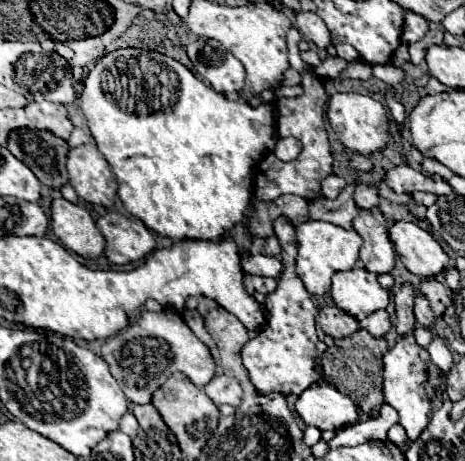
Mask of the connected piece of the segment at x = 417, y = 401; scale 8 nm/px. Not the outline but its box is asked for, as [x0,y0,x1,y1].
[383,334,445,442]

